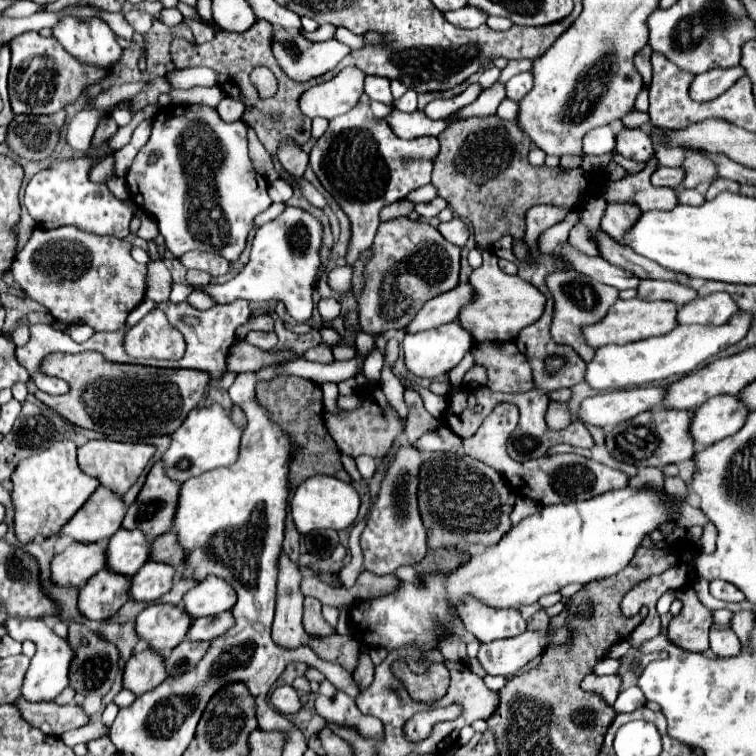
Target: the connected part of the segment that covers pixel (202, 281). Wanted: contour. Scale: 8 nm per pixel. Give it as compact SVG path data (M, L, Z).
M187 270L187 284L193 288L203 288L211 282L211 276L201 270Z

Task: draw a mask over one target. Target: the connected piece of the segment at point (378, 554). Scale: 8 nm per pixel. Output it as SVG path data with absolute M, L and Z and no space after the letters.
M403 442L381 484L379 498L361 534L361 548L365 554L363 568L369 572L375 572L379 576L393 574L397 566L419 562L427 552L425 528L421 524L421 516L417 510L417 472L421 462L421 454L407 442Z

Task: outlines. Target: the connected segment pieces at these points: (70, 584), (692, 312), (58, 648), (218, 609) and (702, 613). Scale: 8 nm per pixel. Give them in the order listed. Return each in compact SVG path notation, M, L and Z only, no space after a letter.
M60 535L54 545L54 558L51 560L51 582L55 586L65 586L65 588L81 588L93 574L103 570L101 564L101 550L105 550L105 542L101 544L81 544L75 542L69 536Z
M715 292L705 298L697 298L677 312L679 324L701 324L701 326L723 326L739 308L733 304L727 292Z
M7 616L3 622L3 628L7 628L7 634L11 638L25 638L33 640L37 644L37 652L31 660L31 666L23 678L21 684L21 696L27 702L53 702L67 686L69 686L69 660L73 658L73 650L65 642L65 638L59 638L53 634L53 630L43 624L39 618L23 618L23 616Z
M209 576L209 580L197 584L183 596L183 610L189 618L215 616L233 608L235 600L237 596L233 594L233 588L225 584L225 580Z
M681 588L677 598L683 600L683 610L669 622L667 638L689 652L703 652L709 648L709 628L711 628L711 610L707 610L699 598L695 596L693 588Z

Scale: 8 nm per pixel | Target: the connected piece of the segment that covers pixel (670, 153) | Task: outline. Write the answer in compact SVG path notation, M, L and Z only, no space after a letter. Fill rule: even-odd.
M669 146L657 148L655 156L659 158L661 166L671 166L671 168L677 168L683 162L683 158L685 158L685 154L681 154L679 148L669 148Z

